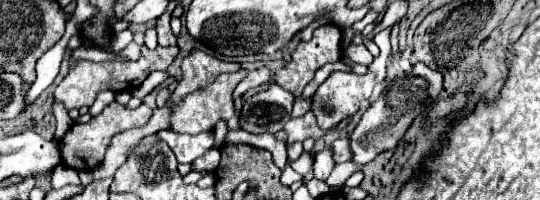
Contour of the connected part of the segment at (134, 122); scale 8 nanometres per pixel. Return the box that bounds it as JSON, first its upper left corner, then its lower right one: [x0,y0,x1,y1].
[60,102,152,170]

